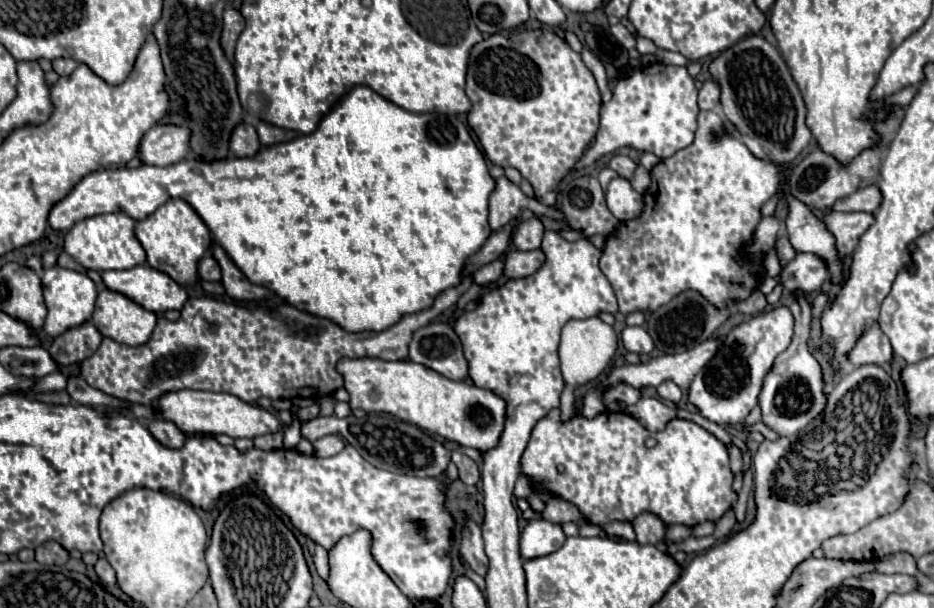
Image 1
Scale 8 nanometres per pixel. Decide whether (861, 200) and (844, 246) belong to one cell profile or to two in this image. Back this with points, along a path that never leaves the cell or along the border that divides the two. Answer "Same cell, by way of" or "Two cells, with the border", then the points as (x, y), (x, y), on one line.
Two cells, with the border (831, 210), (842, 213), (864, 212), (873, 214)

